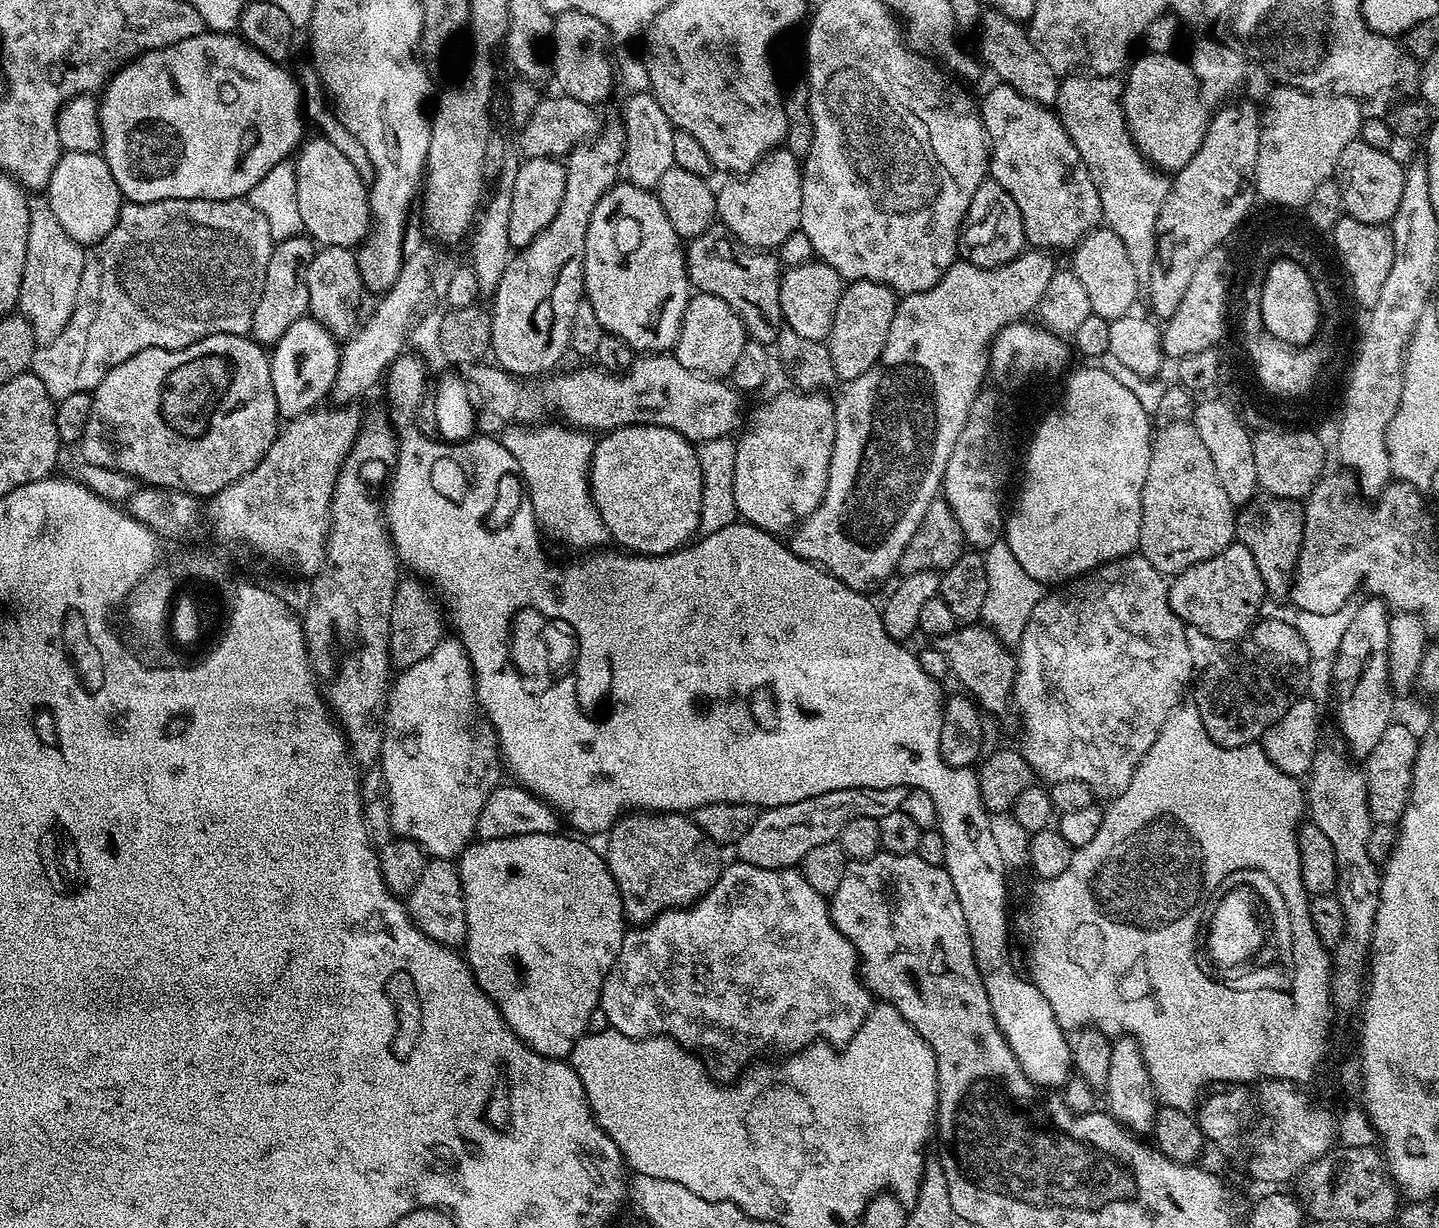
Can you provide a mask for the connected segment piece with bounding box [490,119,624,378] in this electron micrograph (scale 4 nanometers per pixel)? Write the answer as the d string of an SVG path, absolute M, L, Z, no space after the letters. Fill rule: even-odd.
M619 119L603 125L596 135L577 144L566 157L566 194L550 226L509 259L490 300L491 355L495 363L517 378L548 374L569 351L570 322L584 296L586 230L594 206L622 176L624 126Z

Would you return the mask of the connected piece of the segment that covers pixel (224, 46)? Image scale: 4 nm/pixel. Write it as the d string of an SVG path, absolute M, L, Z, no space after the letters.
M205 30L200 36L194 38L186 38L179 40L177 44L171 44L165 48L159 48L153 52L144 52L135 60L128 61L120 71L116 72L112 79L104 85L100 101L100 121L102 122L102 142L104 143L102 155L104 161L110 166L110 174L114 174L114 182L118 182L120 187L120 195L125 201L133 204L145 204L146 202L158 202L159 200L169 200L170 198L186 198L187 200L239 200L247 197L250 190L254 190L254 186L258 186L258 182L262 182L262 178L266 178L266 174L270 174L270 170L274 170L274 166L278 166L278 162L289 159L299 149L302 141L305 139L304 133L304 116L300 113L300 84L284 69L283 63L271 60L266 54L262 54L257 48L253 48L247 40L236 34L227 32L213 32Z

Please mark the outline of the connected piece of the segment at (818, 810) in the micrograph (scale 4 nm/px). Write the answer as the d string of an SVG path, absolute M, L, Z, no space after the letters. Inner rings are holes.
M900 784L885 788L847 788L846 790L830 790L826 794L811 796L802 802L790 802L786 806L763 809L757 815L754 826L750 826L750 830L746 830L746 834L742 834L742 838L734 845L735 859L739 863L759 868L796 868L800 860L806 858L806 854L810 854L810 850L822 846L822 842L837 839L842 826L846 826L846 822L852 821L853 818L881 820L886 818L886 814L900 811L907 793L908 789L903 788Z

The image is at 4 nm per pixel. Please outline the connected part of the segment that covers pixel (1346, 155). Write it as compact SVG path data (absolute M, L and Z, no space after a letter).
M1359 138L1352 140L1350 146L1342 150L1334 179L1342 190L1345 213L1358 222L1387 225L1394 218L1398 202L1402 202L1405 165L1399 164L1392 155L1391 151L1376 149Z

